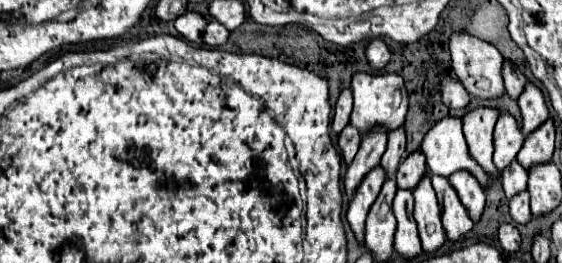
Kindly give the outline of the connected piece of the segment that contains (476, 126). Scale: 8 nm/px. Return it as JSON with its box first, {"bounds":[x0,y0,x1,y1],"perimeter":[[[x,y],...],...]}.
{"bounds":[463,106,499,178],"perimeter":[[[477,106],[463,116],[463,134],[469,144],[471,156],[481,164],[481,168],[493,178],[499,176],[493,166],[493,126],[497,122],[499,110],[491,106]]]}

